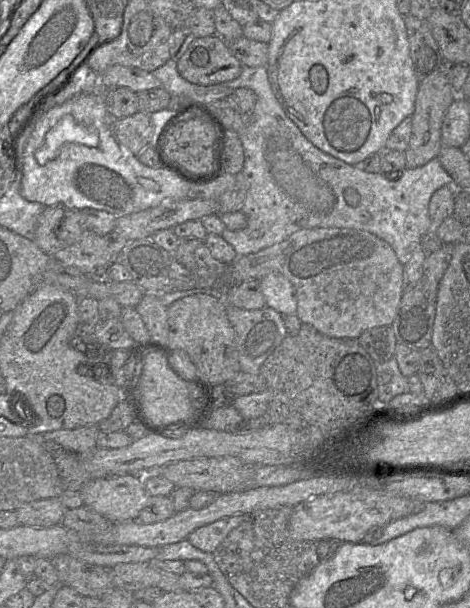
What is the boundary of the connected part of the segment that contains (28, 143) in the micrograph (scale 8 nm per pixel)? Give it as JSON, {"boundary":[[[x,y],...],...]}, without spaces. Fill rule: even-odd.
{"boundary":[[[101,91],[84,92],[74,96],[73,98],[65,101],[64,103],[49,109],[34,125],[32,133],[24,134],[17,144],[17,169],[21,171],[21,183],[20,183],[20,193],[23,198],[30,202],[39,202],[47,207],[53,207],[55,205],[66,206],[70,209],[96,209],[109,212],[116,217],[121,217],[128,215],[130,213],[140,212],[151,207],[159,205],[164,198],[181,198],[181,196],[188,195],[188,191],[192,184],[198,184],[198,182],[186,182],[180,179],[173,172],[164,168],[152,168],[144,165],[139,161],[136,155],[131,151],[123,147],[114,136],[111,128],[112,117],[108,112],[108,108],[105,102],[105,93]],[[48,145],[48,147],[57,147],[58,157],[49,160],[45,165],[39,164],[39,152],[43,150],[43,147]]]}

